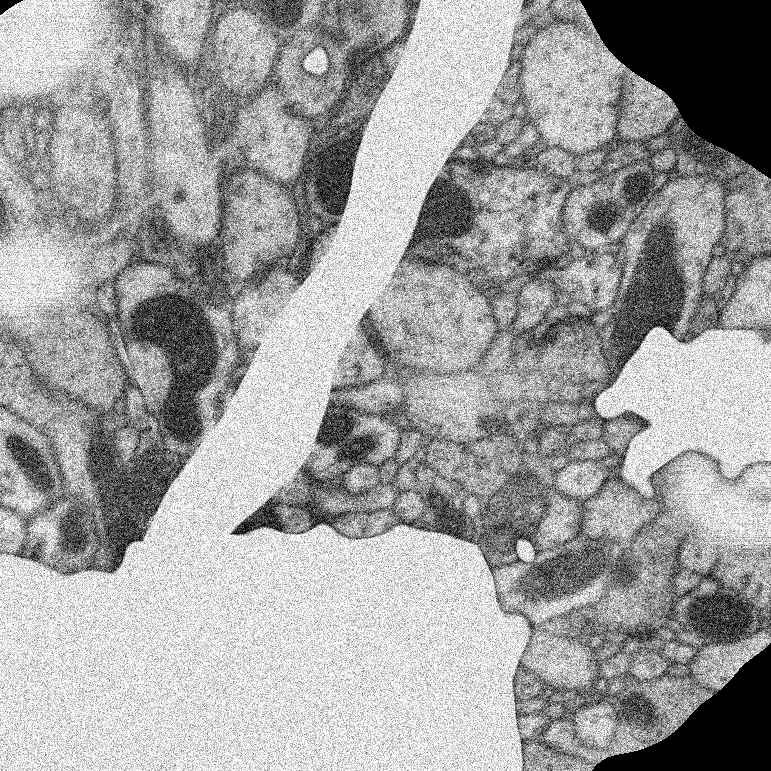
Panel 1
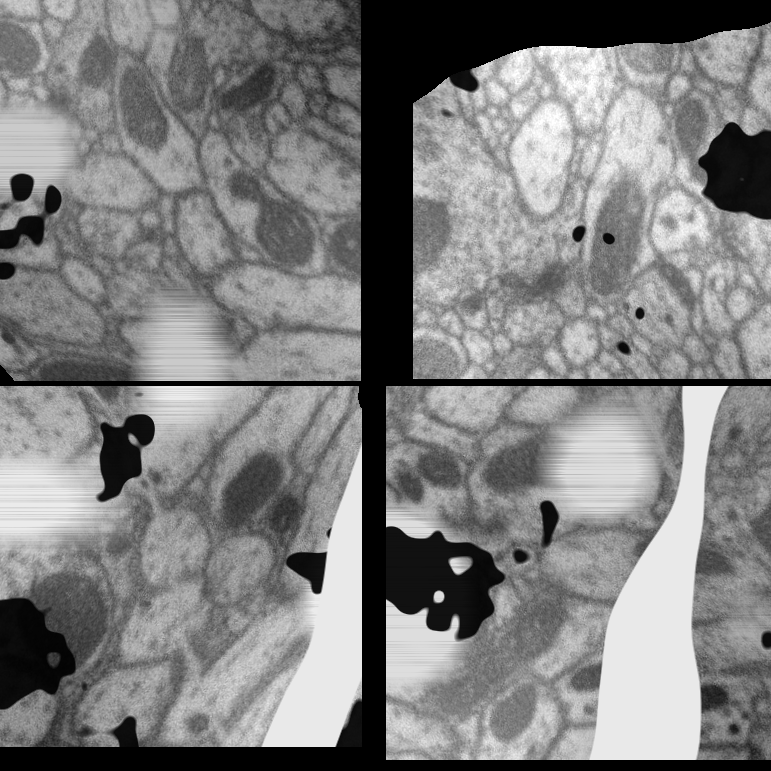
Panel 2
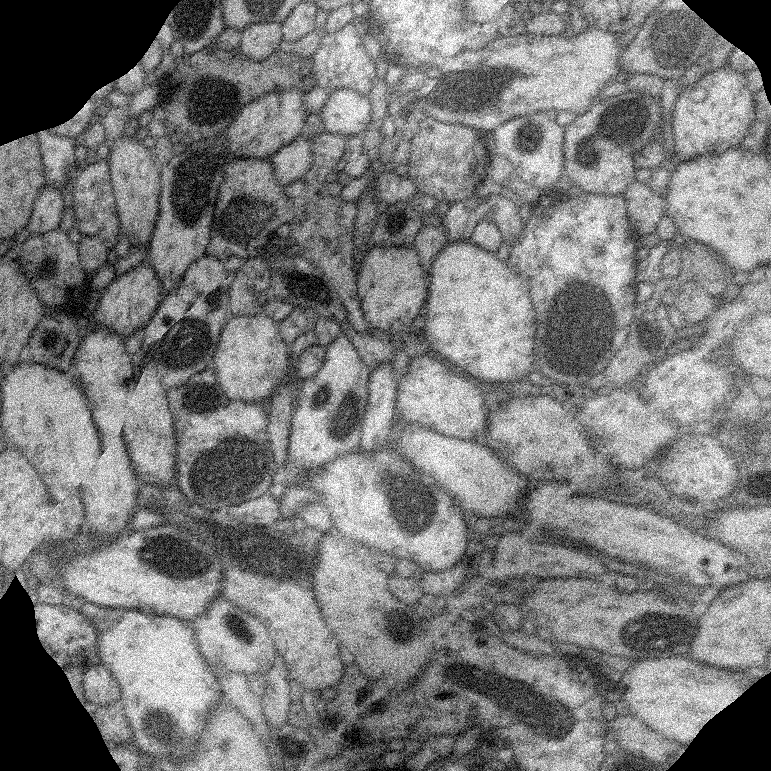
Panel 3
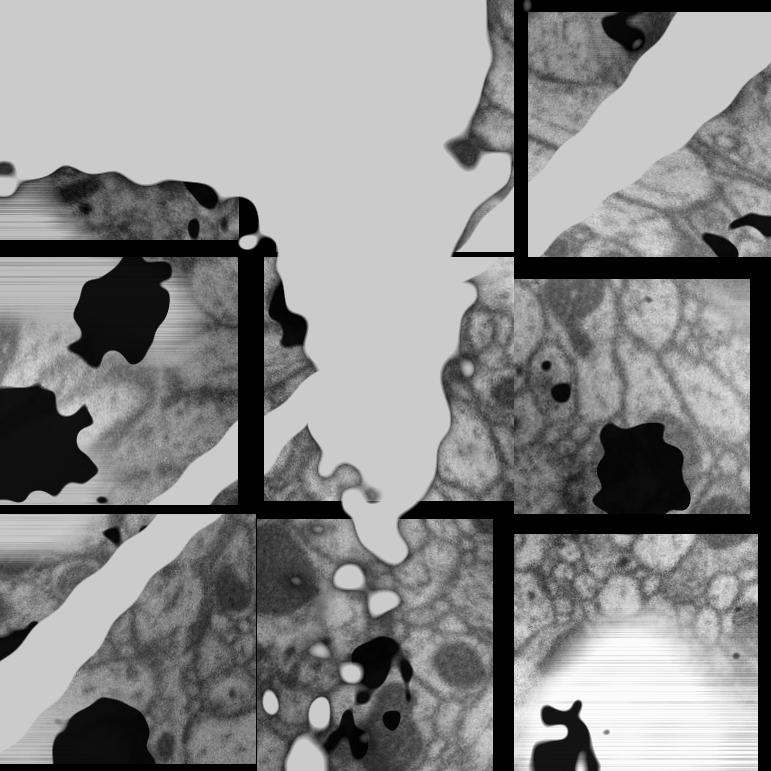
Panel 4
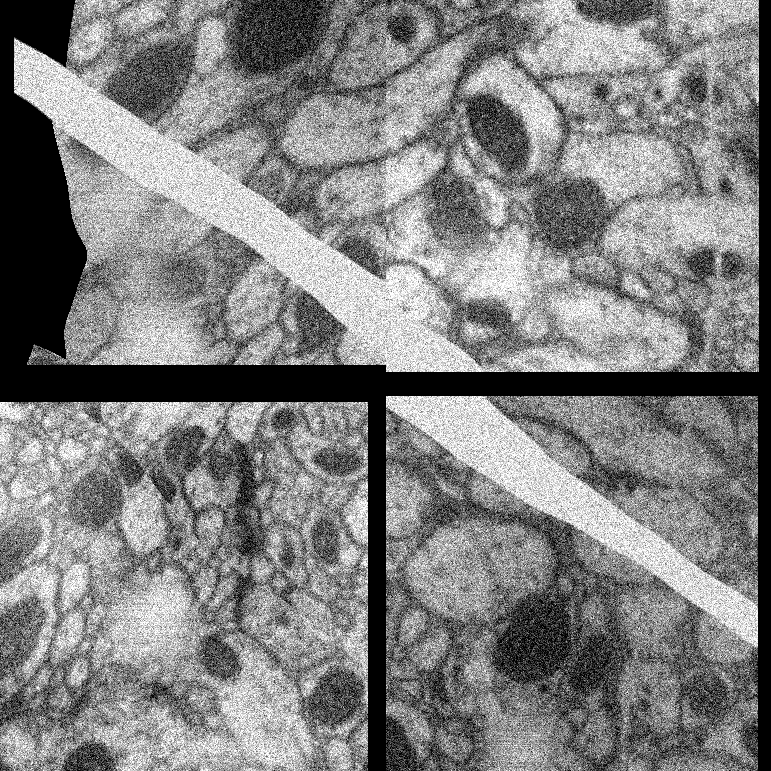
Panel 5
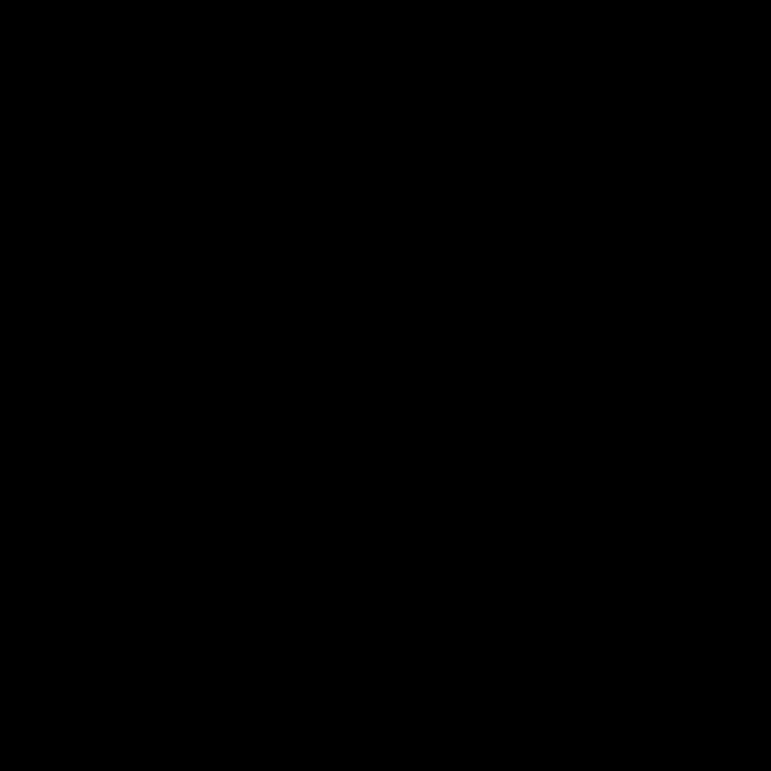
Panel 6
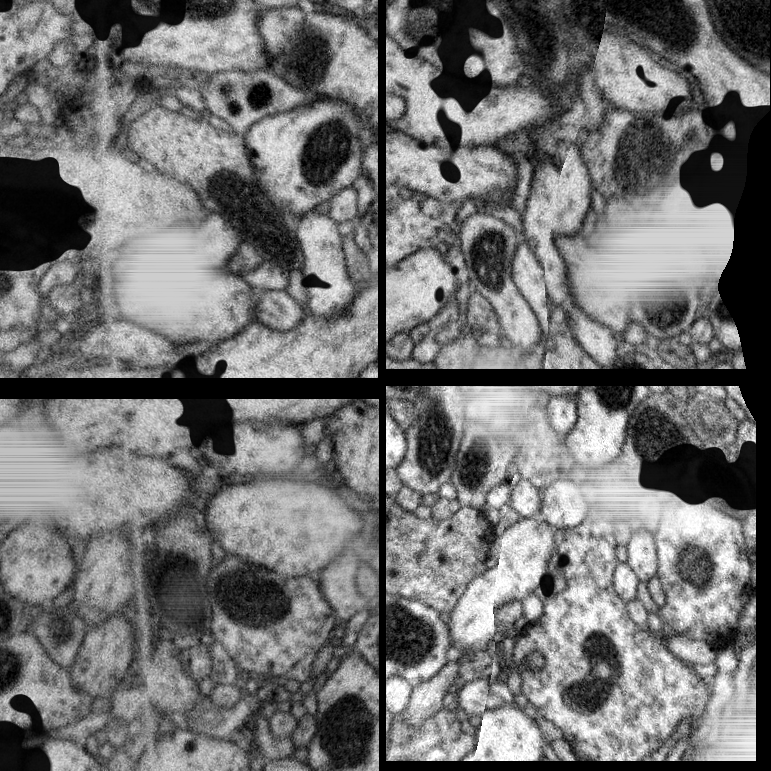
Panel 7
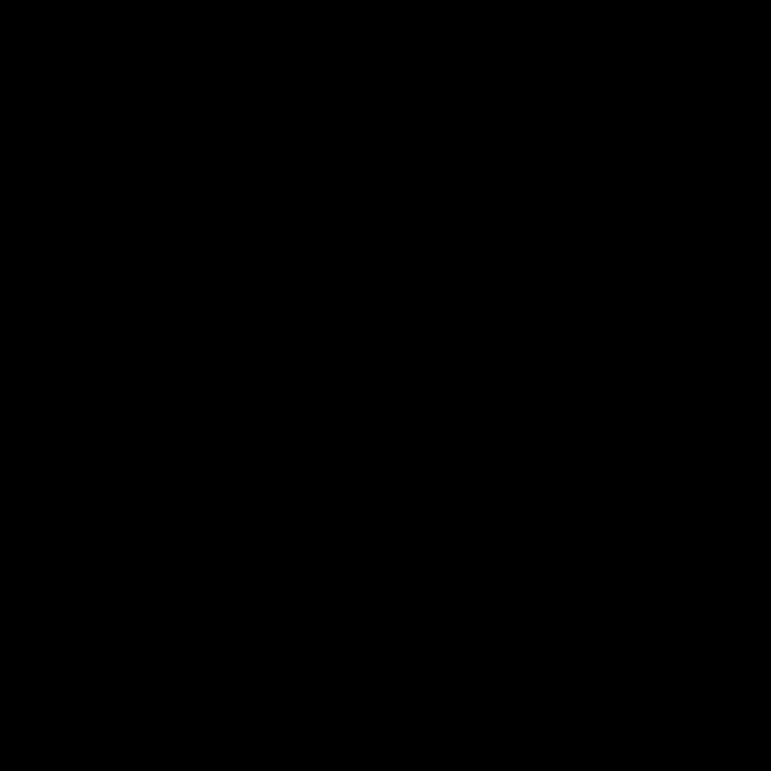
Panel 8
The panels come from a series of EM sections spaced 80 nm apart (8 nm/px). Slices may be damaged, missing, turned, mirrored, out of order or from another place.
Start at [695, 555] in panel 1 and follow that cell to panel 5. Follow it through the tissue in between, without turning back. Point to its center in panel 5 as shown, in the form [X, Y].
[73, 581]

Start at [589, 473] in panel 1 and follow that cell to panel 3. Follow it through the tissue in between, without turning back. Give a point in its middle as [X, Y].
[289, 162]

